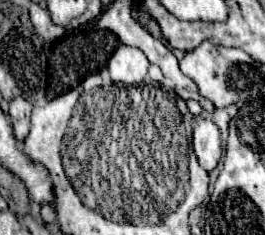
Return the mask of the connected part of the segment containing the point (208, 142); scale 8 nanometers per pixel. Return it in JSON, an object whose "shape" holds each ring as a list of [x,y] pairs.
{"shape":[[[200,119],[194,127],[194,151],[200,165],[206,171],[212,171],[222,157],[220,129],[210,119]]]}

